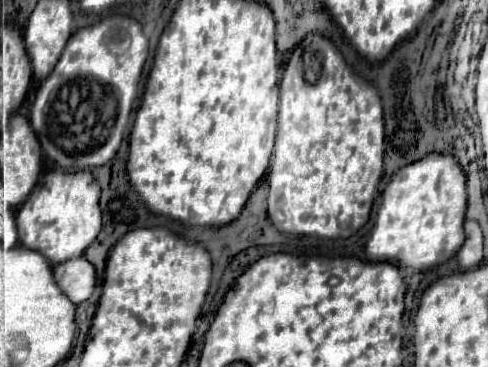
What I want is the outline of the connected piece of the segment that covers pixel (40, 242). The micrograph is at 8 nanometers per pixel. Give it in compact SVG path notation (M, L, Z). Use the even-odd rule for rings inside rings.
M48 171L40 177L34 191L18 211L18 235L20 245L34 249L50 259L50 265L84 255L90 243L102 229L102 211L98 205L100 185L90 173L64 175L60 171Z

